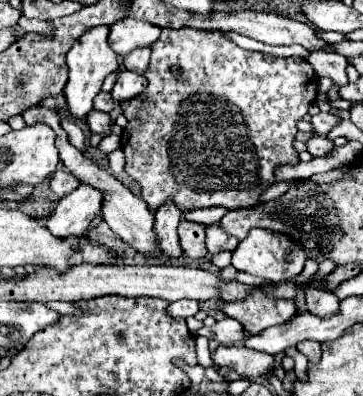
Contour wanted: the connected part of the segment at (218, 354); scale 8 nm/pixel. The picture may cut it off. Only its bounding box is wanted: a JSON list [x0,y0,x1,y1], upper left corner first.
[212,345,274,379]

